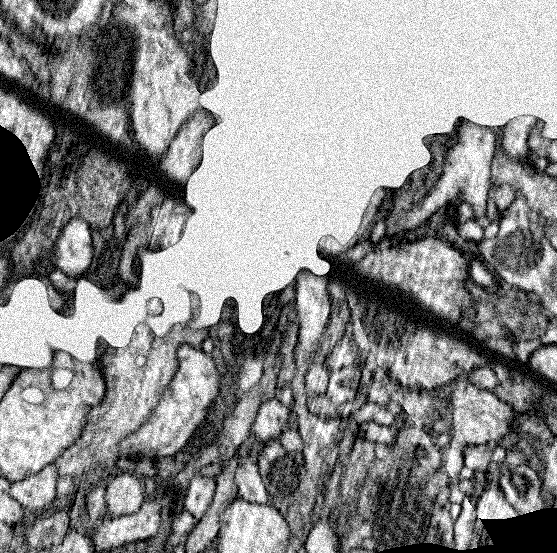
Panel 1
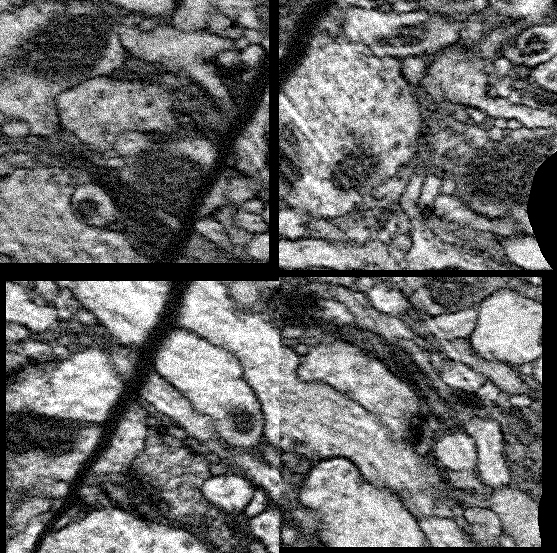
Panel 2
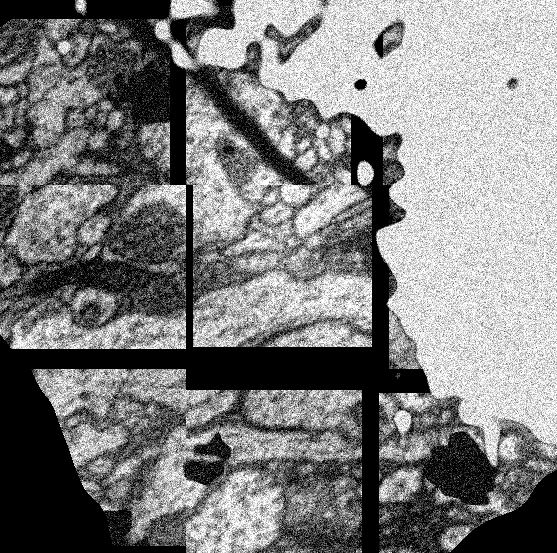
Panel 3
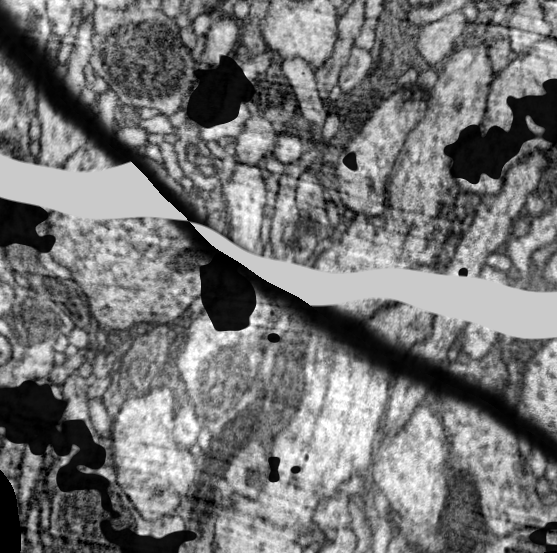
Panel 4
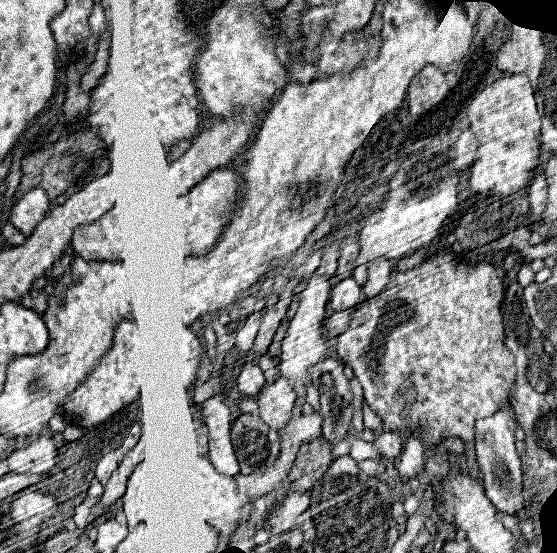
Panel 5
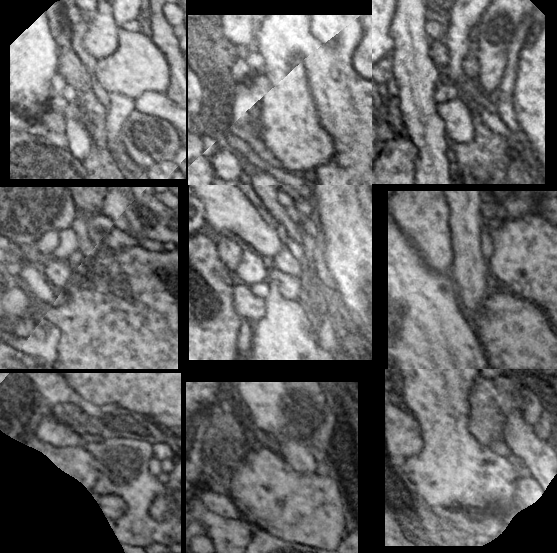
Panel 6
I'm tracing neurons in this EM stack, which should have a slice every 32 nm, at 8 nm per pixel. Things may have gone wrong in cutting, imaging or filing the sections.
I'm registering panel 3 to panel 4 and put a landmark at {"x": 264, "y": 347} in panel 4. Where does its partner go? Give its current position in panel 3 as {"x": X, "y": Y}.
{"x": 203, "y": 249}

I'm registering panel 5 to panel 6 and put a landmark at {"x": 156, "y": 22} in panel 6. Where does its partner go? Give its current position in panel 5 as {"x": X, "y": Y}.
{"x": 109, "y": 501}

